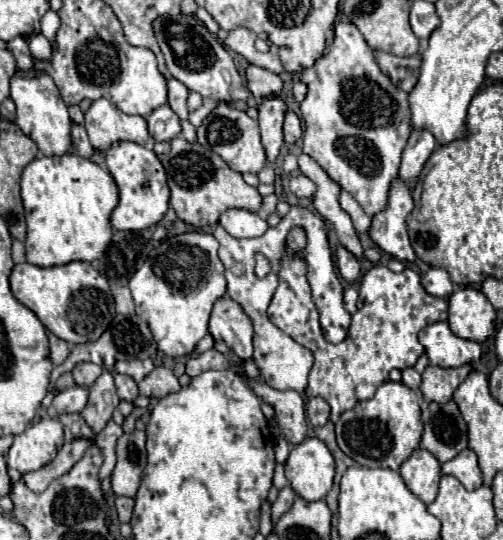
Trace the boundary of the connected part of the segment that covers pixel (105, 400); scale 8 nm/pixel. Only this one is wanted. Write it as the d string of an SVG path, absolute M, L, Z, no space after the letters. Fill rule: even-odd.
M106 370L92 386L90 386L90 400L86 408L80 412L86 424L92 428L94 434L98 434L106 422L112 418L114 408L118 406L120 398L116 396L116 386L112 374Z

